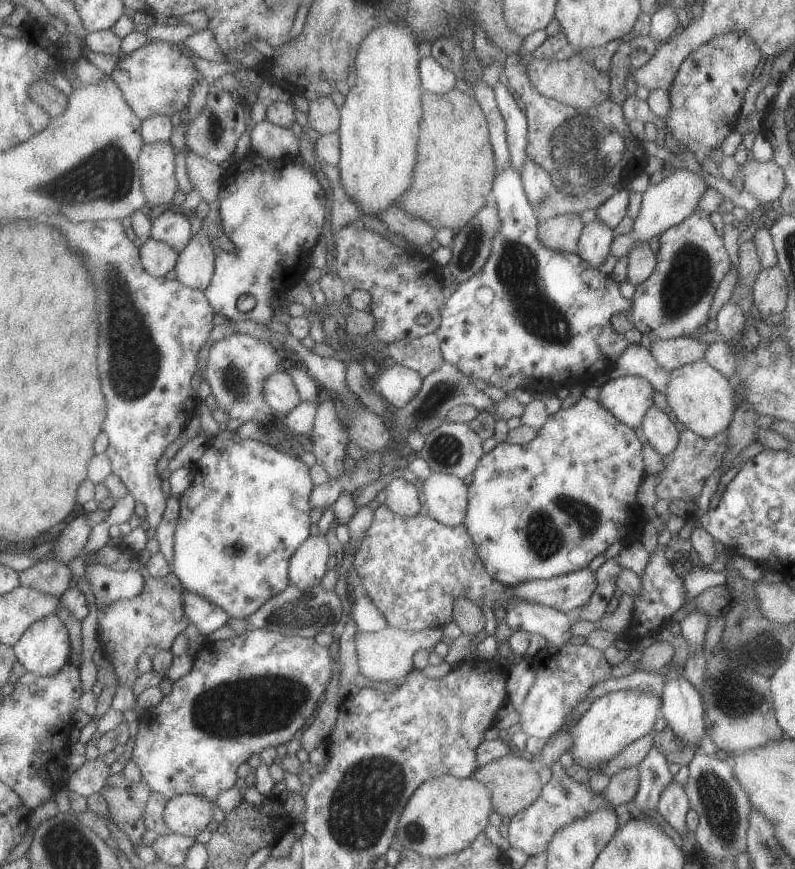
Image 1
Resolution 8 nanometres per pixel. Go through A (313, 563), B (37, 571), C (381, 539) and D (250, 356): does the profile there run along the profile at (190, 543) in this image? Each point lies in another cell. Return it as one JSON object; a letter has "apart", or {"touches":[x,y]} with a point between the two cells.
{"A":{"touches":[290,558]},"B":"apart","C":"apart","D":{"touches":[283,451]}}

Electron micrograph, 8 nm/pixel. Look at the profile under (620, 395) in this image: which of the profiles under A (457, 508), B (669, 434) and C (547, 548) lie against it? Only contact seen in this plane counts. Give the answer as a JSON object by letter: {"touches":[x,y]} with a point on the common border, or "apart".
{"A":"apart","B":{"touches":[643,413]},"C":{"touches":[613,416]}}

